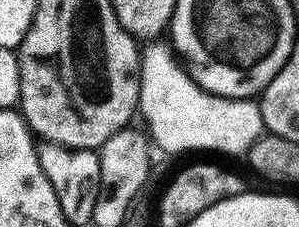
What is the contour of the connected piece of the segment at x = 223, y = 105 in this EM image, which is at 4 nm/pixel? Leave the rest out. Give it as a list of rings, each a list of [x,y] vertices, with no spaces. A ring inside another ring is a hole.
[[[159,43],[152,44],[148,49],[151,50],[148,53],[146,50],[141,57],[141,113],[151,117],[150,136],[153,141],[155,136],[156,143],[165,152],[216,149],[219,153],[243,155],[253,142],[264,136],[263,112],[254,100],[232,99],[208,93]]]

